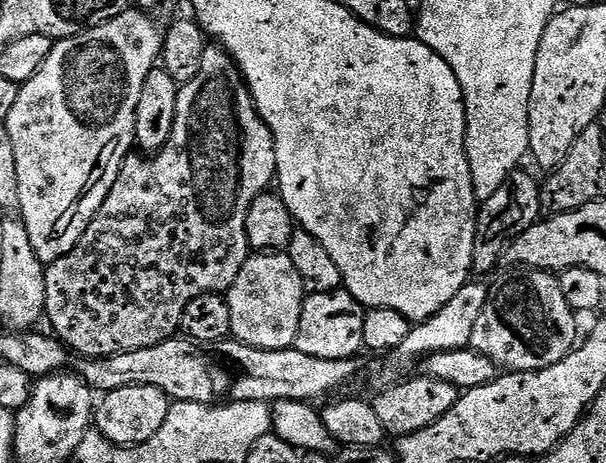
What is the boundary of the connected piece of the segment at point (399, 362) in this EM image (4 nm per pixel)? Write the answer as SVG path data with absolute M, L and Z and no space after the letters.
M468 282L465 286L461 286L461 290L457 290L457 294L453 294L453 298L449 298L449 302L445 302L445 306L441 306L441 310L437 310L437 314L412 326L409 338L405 338L405 342L401 342L401 346L397 346L397 350L393 350L386 357L387 365L383 368L384 381L395 382L406 377L412 371L410 368L414 364L416 367L423 357L429 354L468 347L473 338L473 326L477 326L477 317L481 314L481 310L485 310L487 289L486 283Z

